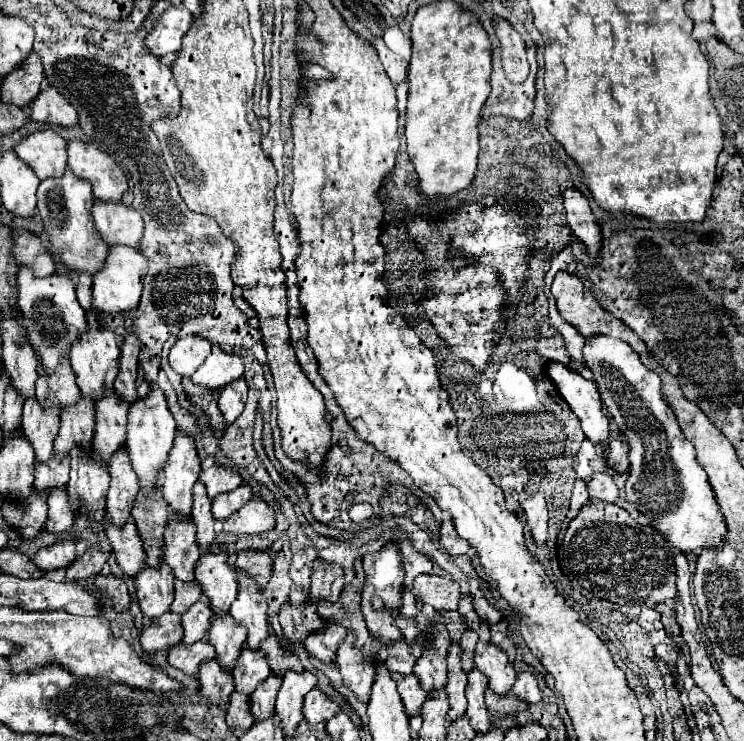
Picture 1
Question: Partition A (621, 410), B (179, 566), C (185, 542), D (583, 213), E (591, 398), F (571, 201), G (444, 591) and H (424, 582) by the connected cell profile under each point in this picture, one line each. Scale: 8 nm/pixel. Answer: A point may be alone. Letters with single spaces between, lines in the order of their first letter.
A
B C
D F
E
G H

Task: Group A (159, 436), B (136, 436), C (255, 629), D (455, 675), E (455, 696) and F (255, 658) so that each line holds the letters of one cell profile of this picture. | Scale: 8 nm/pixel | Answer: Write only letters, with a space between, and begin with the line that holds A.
A B
C
D E
F

